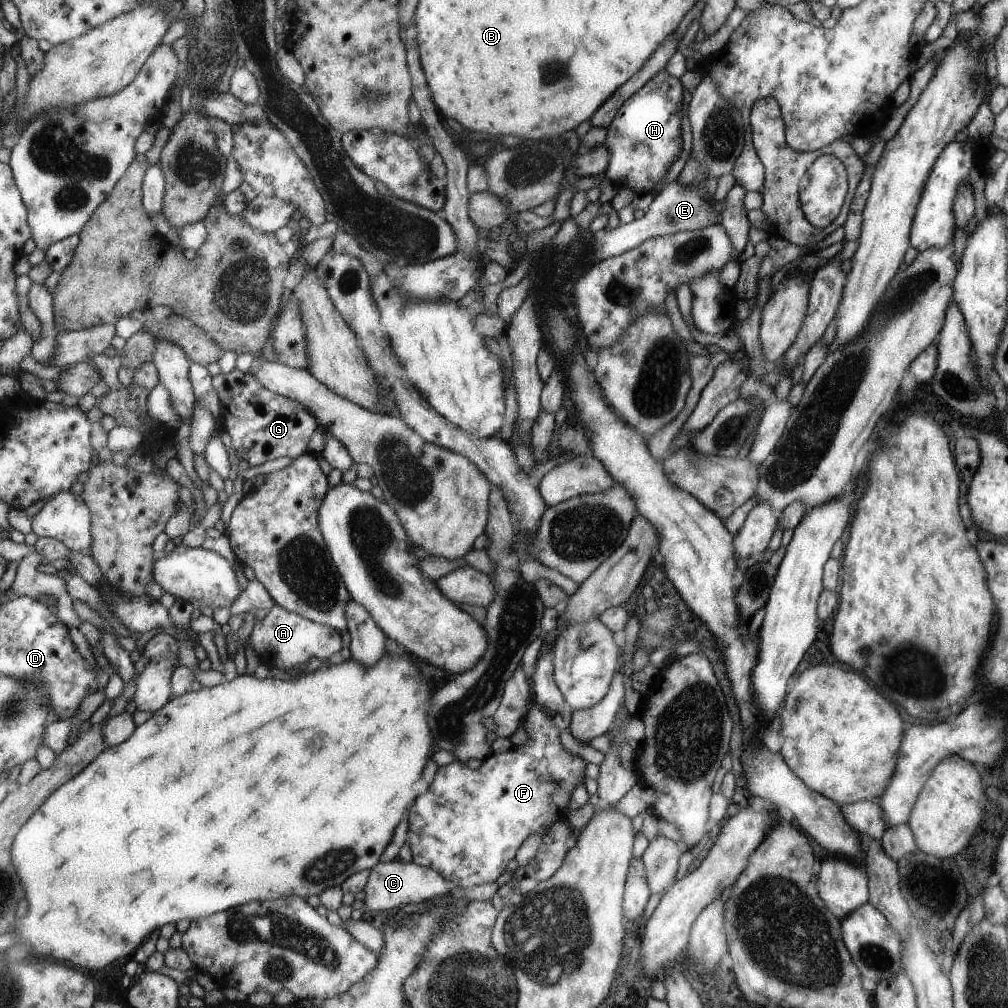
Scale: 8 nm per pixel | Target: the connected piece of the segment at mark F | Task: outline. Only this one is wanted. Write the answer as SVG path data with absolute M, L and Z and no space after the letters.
M542 707L530 708L524 718L523 728L528 734L525 744L514 746L511 751L494 752L477 770L472 770L467 763L459 760L438 767L436 778L426 793L410 807L406 842L412 846L415 862L434 868L454 886L469 888L497 882L531 834L541 830L543 824L547 830L553 823L565 818L573 790L579 783L584 783L587 761L571 754L561 744L562 730L555 728L553 715Z

